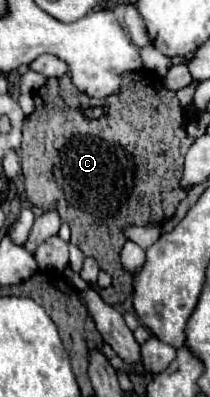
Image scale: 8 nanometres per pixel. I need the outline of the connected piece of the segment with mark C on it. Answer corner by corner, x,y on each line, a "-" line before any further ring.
148,71
126,75
122,81
122,91
110,99
104,99
104,107
108,107
108,111
98,119
86,119
82,113
64,105
62,97
58,95
56,79
48,79
48,83
34,93
34,103
34,113
26,115
24,119
20,149
26,197
42,211
54,209
62,215
62,221
66,221
72,229
70,243
78,245
86,257
96,259
100,269
112,275
112,289
120,301
124,301
132,295
132,275
120,267
120,249
126,243
122,229
130,225
146,227
164,223
174,215
178,203
186,197
186,189
182,189
178,181
182,177
184,155
194,143
194,137
186,135
184,131
184,109
180,107
176,93
168,91
162,79

